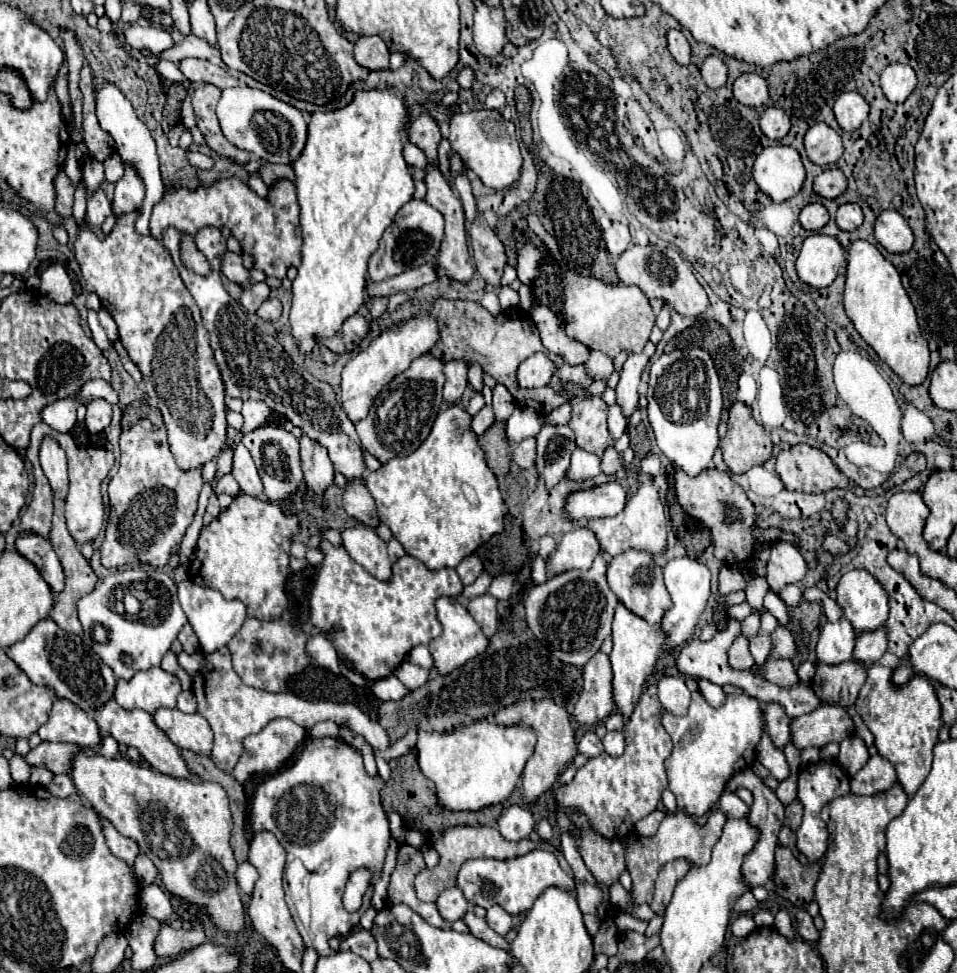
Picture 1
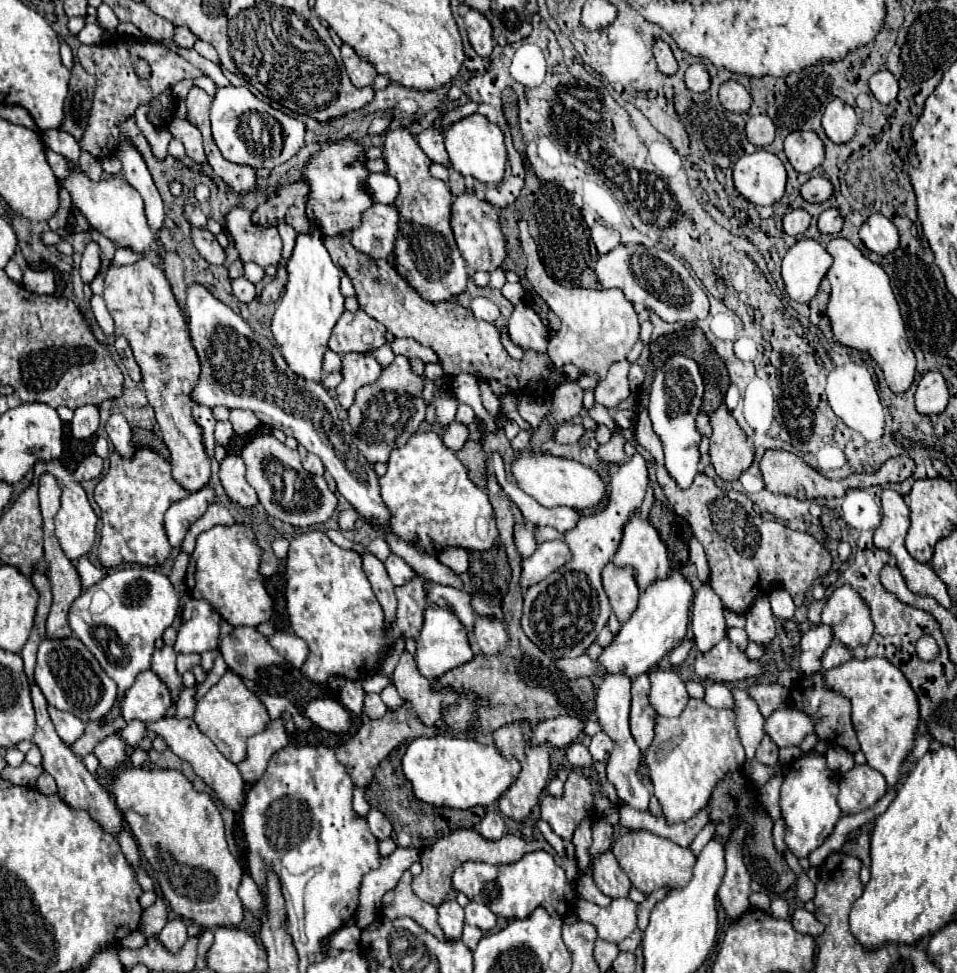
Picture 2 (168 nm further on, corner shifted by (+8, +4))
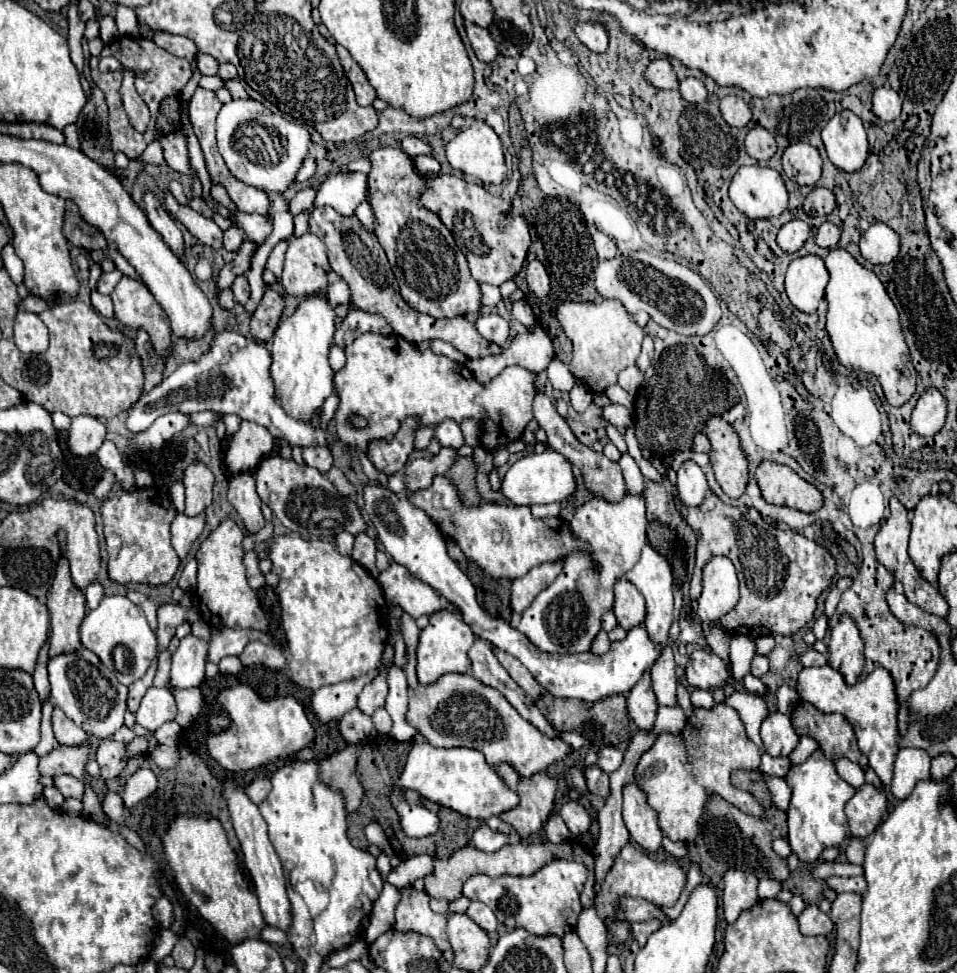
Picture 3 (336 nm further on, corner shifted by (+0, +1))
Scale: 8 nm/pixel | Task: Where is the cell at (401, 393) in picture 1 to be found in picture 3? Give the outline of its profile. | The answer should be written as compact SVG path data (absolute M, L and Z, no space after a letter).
M408 416L402 420L400 430L390 440L370 440L368 444L368 458L378 472L396 474L402 472L412 450L416 430L420 426L420 416Z

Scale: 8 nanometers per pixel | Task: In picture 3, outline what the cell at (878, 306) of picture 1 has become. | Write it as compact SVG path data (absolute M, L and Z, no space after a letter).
M844 248L830 250L824 262L830 274L830 282L826 286L826 330L838 360L844 366L862 368L874 374L882 384L888 404L902 406L916 392L916 370L910 360L898 310L890 300L886 286L872 270L860 266L856 258Z

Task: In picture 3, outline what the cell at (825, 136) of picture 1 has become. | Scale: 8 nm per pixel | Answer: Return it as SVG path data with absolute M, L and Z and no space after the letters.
M796 142L784 150L782 166L788 178L798 184L816 184L822 176L822 156L816 146L808 142Z

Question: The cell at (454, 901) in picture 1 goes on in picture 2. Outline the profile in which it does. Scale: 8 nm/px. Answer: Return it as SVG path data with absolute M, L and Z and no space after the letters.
M456 901L442 903L438 907L438 923L450 941L460 939L464 927L464 909Z

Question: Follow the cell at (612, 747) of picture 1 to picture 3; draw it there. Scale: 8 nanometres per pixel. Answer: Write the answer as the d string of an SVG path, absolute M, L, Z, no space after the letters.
M602 746L598 750L598 766L608 774L620 768L622 758L624 758L624 748L620 746Z

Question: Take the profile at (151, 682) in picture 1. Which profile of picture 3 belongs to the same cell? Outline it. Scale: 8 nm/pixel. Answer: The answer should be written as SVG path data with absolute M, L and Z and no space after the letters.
M148 688L142 704L136 712L136 722L140 726L144 726L146 730L154 732L158 730L164 722L174 720L176 716L176 704L174 704L174 696L170 694L168 688Z

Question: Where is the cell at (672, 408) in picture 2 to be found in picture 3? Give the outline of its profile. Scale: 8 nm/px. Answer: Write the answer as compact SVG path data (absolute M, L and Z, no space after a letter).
M692 460L682 462L682 466L678 468L676 486L678 486L680 500L684 506L700 506L708 490L708 482L702 468Z

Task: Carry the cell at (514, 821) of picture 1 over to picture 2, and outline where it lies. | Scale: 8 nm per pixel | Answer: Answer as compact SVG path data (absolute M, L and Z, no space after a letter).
M488 811L484 815L484 819L480 821L478 829L476 829L484 839L490 839L490 841L496 841L496 839L502 839L506 835L506 825L502 821L502 817L494 811Z

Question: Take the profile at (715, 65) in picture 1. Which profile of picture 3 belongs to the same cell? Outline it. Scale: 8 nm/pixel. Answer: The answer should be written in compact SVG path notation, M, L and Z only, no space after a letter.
M686 78L680 82L680 94L688 102L704 102L708 98L708 90L700 78Z

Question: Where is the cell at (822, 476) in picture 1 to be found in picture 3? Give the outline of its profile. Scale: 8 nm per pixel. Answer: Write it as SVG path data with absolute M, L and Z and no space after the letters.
M766 460L758 466L756 480L764 500L770 504L792 506L804 512L816 512L824 504L822 492L800 478L790 466Z

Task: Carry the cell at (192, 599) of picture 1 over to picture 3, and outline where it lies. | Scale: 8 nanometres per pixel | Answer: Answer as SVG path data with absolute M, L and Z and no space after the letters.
M188 634L180 640L178 650L172 654L172 672L170 672L170 686L176 688L190 688L198 686L204 680L204 664L208 656L210 642Z

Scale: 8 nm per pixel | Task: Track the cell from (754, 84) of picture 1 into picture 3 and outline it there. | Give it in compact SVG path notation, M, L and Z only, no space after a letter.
M726 96L720 100L720 112L722 118L730 126L746 126L752 120L752 110L750 106L740 98L740 96Z

